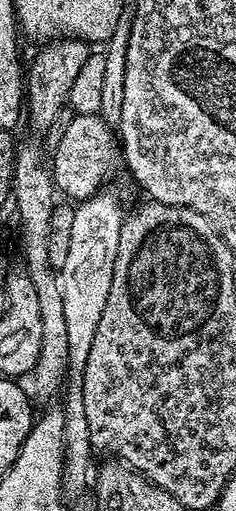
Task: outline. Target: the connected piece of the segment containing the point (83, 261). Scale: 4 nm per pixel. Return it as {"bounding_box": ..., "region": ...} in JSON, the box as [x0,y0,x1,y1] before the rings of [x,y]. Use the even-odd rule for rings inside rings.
{"bounding_box":[59,191,125,494],"region":[[[107,191],[96,192],[94,196],[82,201],[75,208],[69,255],[65,258],[65,266],[59,272],[59,285],[65,302],[65,335],[69,338],[65,381],[67,397],[61,401],[65,418],[63,491],[67,494],[81,491],[86,484],[88,487],[89,473],[92,471],[93,449],[89,438],[89,422],[85,420],[85,398],[83,397],[85,362],[93,346],[93,334],[97,334],[97,322],[101,322],[105,302],[109,302],[109,286],[113,286],[113,266],[117,262],[117,250],[125,219],[125,211],[123,212],[122,206],[119,205],[118,198]]]}

